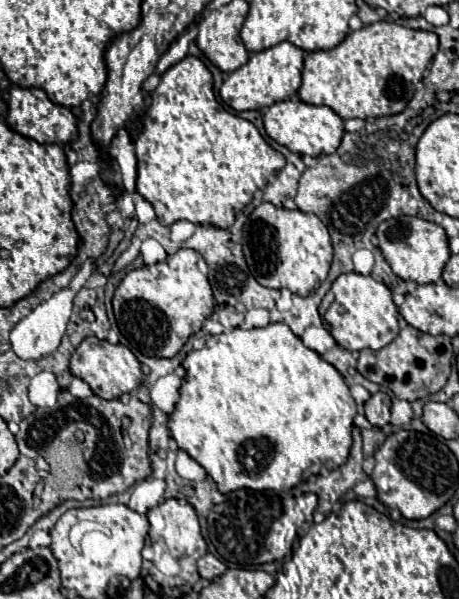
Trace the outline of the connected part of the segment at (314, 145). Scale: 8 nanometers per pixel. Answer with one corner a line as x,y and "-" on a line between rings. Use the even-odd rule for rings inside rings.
293,97
287,101
279,101
273,107
269,107
263,115
263,123
267,129
267,135
285,145
289,151
299,153
299,155
311,155
311,157
319,157
319,155
329,155
333,151
337,151
341,137
345,133
343,129
343,119
327,105
309,105
303,103
301,99

